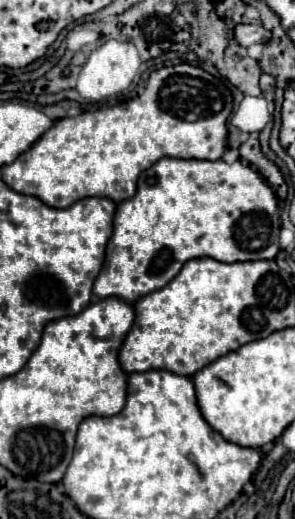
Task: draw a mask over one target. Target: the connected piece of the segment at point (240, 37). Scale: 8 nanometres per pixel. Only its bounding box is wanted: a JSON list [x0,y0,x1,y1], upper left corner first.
[234,23,270,47]

